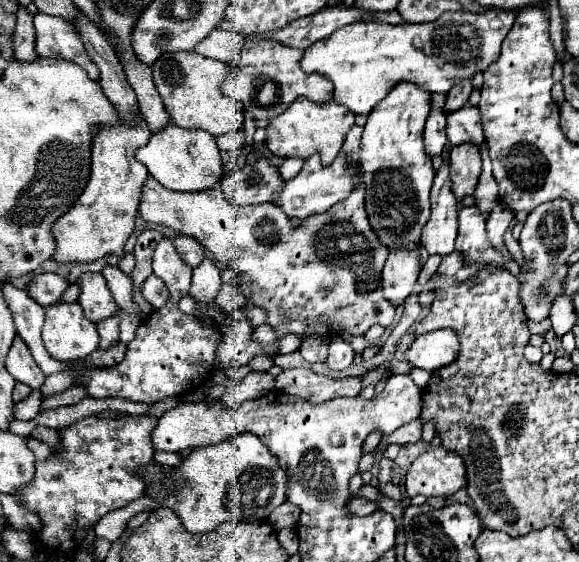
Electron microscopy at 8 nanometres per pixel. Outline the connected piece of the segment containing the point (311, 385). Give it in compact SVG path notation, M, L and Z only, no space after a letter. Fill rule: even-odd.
M294 368L294 370L284 370L276 378L276 388L286 394L302 396L314 404L320 404L336 396L358 396L360 378L348 376L334 380L306 368Z

